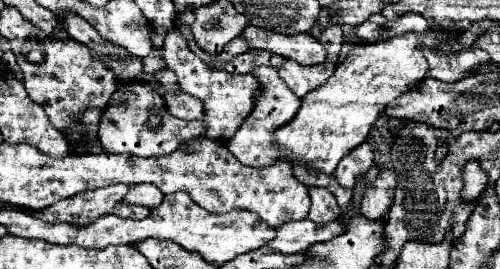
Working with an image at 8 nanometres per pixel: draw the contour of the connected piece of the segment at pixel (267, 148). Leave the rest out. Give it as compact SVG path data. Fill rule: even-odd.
M255 67L251 71L251 75L257 79L257 83L261 85L255 103L253 103L253 111L249 113L249 117L241 123L241 127L237 129L237 133L233 135L233 139L229 139L227 149L245 165L251 167L267 167L273 161L277 161L277 149L273 149L273 139L271 133L275 127L285 125L285 121L289 121L289 117L293 117L293 113L297 113L297 109L301 107L301 97L297 97L277 75L277 71L273 67Z

